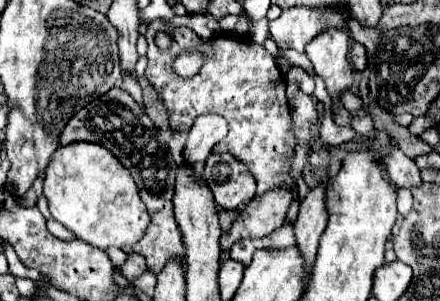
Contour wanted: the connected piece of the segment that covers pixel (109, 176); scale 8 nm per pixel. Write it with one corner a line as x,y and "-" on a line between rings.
73,143
59,147
45,171
45,191
49,211
77,239
99,247
131,247
135,245
149,223
149,213
139,197
131,173
115,159
111,151
97,143

